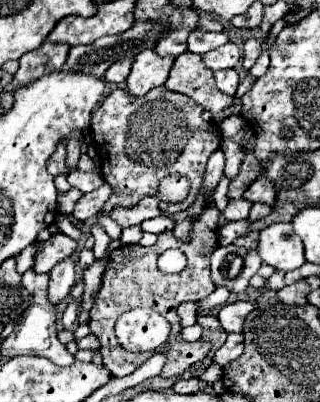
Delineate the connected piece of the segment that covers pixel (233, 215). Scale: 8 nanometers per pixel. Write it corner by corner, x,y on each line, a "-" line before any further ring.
246,198
230,200
228,206
226,206
226,210
224,210
224,216
226,216
228,222
230,222
230,220
244,220
244,218
248,218
250,208
252,208
252,202
246,200

